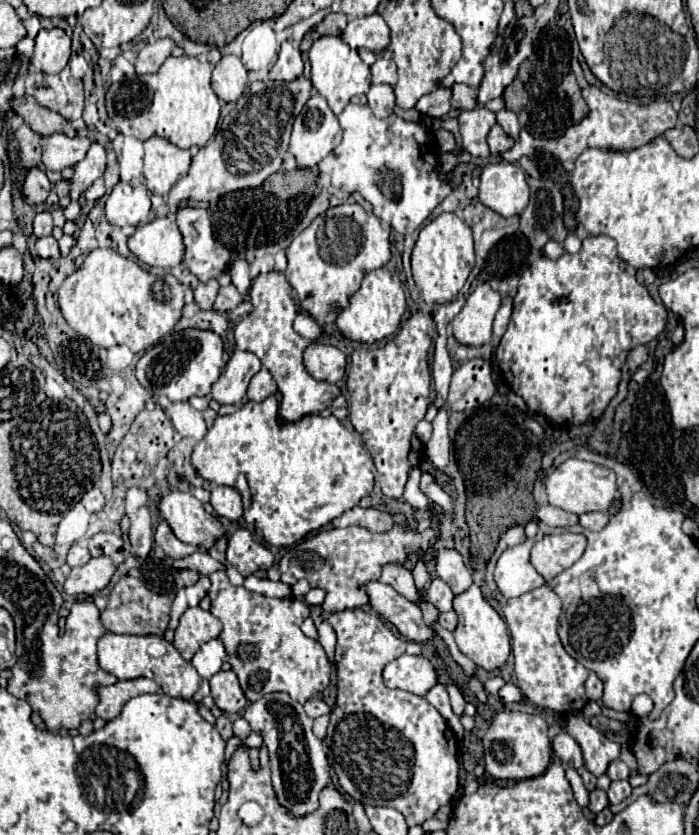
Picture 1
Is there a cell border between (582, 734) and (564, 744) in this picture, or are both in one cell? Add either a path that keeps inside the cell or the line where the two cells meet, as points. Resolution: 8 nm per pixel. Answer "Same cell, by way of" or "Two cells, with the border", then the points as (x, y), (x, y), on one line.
Two cells, with the border (565, 730), (580, 745), (584, 766)

